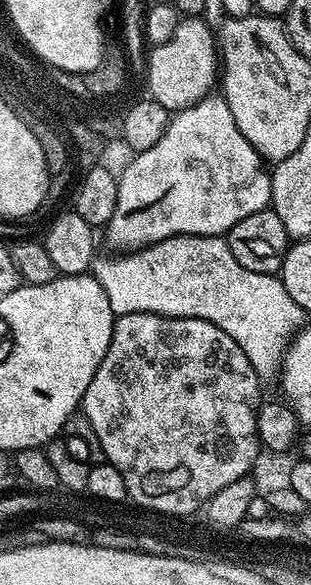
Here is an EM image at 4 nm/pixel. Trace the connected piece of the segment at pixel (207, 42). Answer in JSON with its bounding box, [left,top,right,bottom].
[146,17,221,113]

